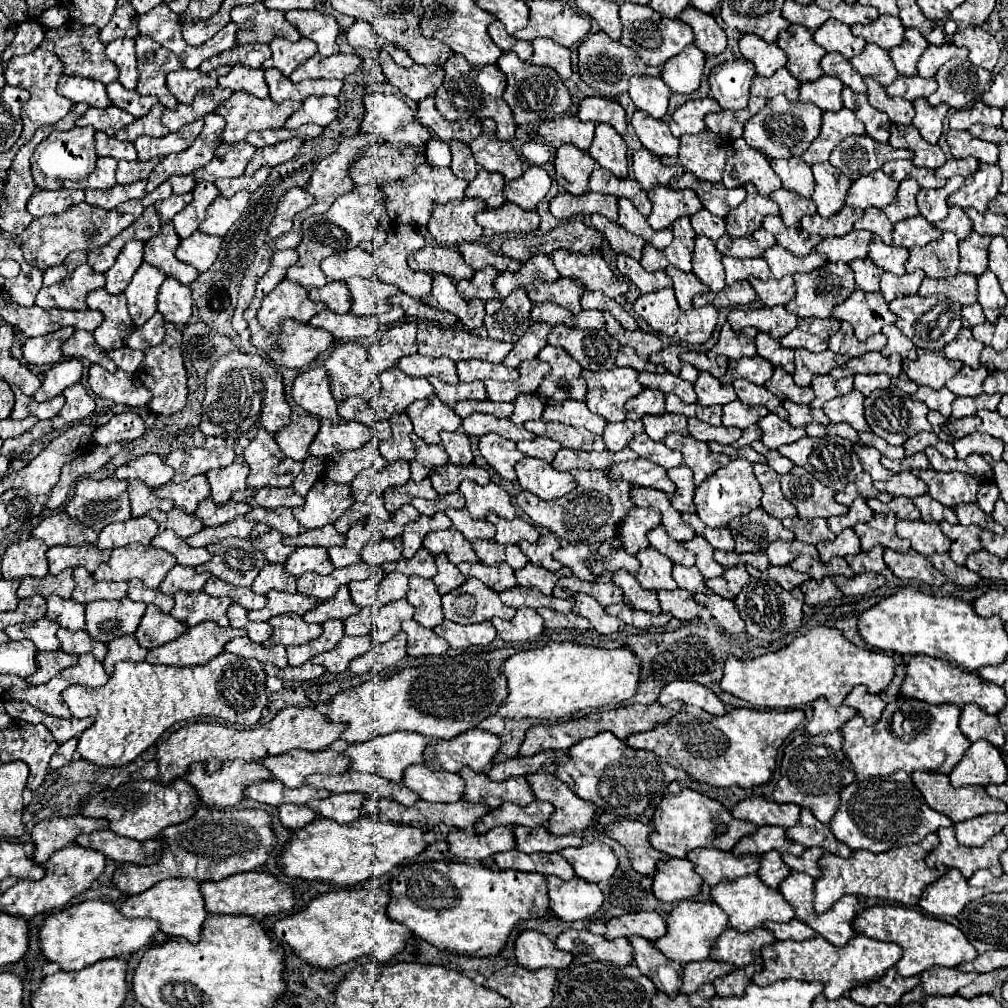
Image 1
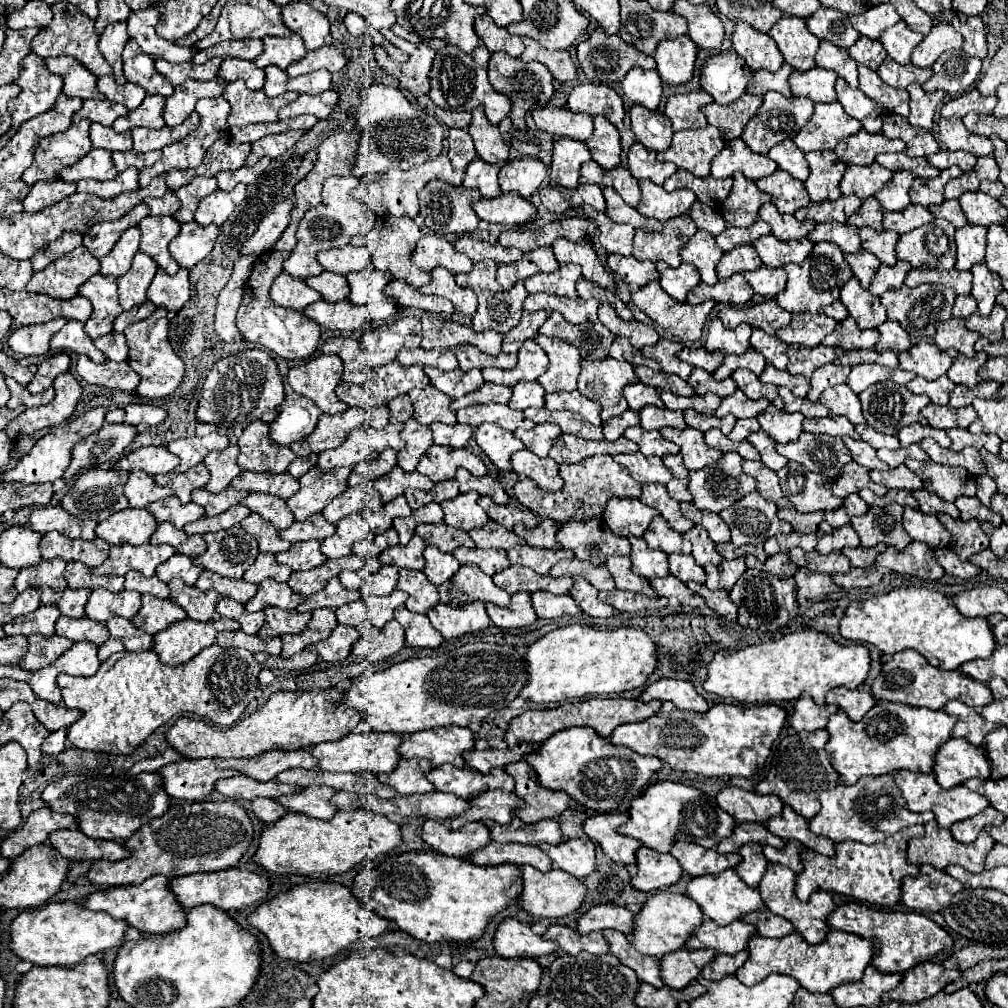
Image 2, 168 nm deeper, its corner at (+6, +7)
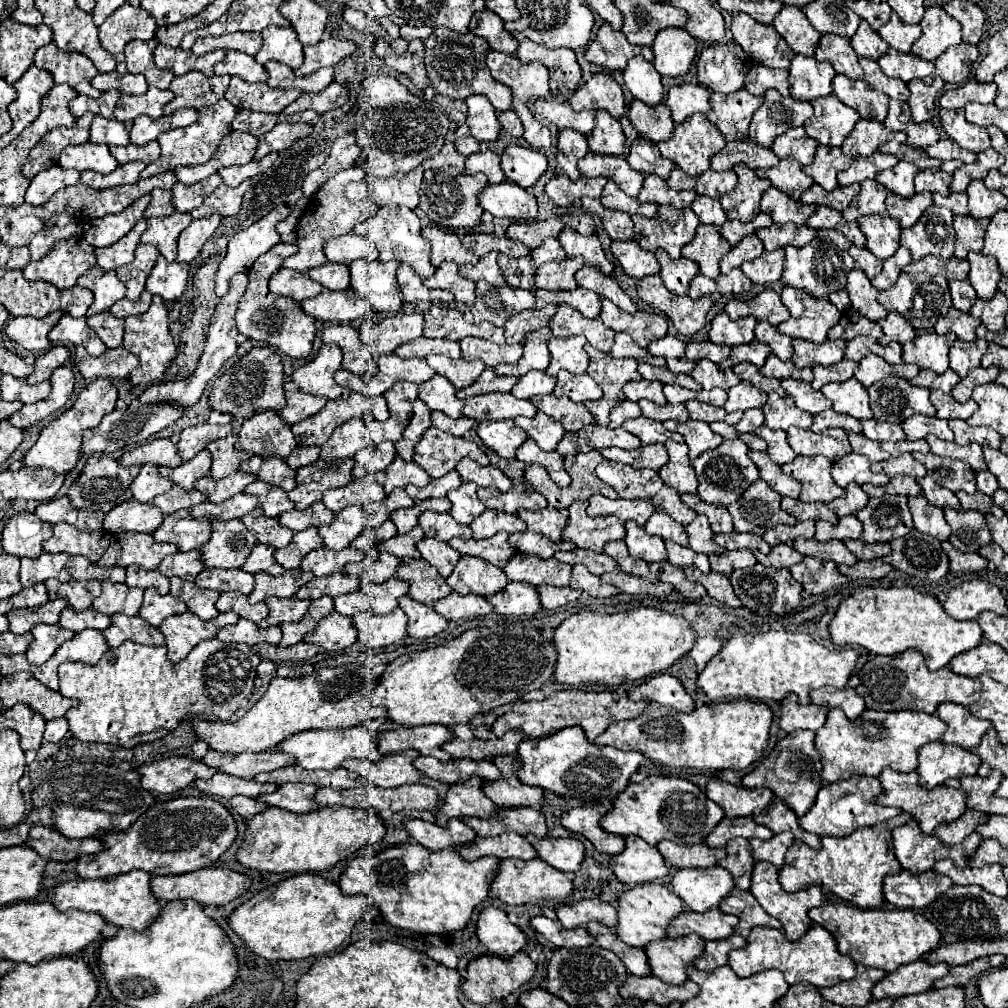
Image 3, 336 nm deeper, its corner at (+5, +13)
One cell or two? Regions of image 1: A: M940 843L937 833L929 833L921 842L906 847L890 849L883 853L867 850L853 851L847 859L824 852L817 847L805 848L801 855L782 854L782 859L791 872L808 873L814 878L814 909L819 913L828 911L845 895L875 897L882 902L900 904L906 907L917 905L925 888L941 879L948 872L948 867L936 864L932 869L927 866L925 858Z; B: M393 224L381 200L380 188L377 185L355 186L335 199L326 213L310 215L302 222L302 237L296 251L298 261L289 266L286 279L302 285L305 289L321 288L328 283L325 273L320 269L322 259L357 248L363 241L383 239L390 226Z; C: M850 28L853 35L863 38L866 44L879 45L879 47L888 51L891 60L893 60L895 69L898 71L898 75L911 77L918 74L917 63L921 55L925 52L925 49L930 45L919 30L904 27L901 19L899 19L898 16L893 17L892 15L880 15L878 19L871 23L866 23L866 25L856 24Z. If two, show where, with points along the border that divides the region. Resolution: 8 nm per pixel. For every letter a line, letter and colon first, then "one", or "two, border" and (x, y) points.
A: two, border (824, 852), (817, 862), (821, 872), (820, 876), (814, 880)
B: one
C: two, border (906, 28), (900, 43), (888, 52)

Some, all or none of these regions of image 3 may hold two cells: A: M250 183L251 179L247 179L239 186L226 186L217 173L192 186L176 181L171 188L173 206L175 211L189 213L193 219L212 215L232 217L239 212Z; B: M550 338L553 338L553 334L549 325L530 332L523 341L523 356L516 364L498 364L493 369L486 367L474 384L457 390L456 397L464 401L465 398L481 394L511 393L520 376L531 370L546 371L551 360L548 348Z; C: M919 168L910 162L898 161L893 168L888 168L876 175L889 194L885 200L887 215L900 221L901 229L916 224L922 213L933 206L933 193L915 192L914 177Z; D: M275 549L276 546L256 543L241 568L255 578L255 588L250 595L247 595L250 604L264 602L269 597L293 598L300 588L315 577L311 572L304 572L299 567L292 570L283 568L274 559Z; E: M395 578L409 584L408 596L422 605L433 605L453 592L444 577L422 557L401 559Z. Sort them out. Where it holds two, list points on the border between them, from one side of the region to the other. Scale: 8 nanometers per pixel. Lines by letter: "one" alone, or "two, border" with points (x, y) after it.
A: two, border (223, 183), (205, 199), (189, 213)
B: two, border (493, 369), (498, 375), (516, 375), (518, 377)
C: two, border (889, 193), (897, 194), (904, 198), (916, 193)
D: two, border (286, 571), (279, 575), (258, 571), (254, 575)
E: one

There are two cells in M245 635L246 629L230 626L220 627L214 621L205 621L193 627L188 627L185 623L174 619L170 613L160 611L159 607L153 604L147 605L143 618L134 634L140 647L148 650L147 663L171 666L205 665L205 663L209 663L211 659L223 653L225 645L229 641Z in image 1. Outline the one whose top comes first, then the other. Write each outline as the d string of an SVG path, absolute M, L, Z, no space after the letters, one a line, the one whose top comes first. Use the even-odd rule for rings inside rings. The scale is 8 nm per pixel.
M149 604L134 636L140 647L151 650L179 638L187 629L185 623L177 621L170 613L164 613L159 607Z
M205 621L188 627L179 638L148 650L146 660L156 665L205 665L223 653L229 641L245 635L246 629L220 627L214 621Z

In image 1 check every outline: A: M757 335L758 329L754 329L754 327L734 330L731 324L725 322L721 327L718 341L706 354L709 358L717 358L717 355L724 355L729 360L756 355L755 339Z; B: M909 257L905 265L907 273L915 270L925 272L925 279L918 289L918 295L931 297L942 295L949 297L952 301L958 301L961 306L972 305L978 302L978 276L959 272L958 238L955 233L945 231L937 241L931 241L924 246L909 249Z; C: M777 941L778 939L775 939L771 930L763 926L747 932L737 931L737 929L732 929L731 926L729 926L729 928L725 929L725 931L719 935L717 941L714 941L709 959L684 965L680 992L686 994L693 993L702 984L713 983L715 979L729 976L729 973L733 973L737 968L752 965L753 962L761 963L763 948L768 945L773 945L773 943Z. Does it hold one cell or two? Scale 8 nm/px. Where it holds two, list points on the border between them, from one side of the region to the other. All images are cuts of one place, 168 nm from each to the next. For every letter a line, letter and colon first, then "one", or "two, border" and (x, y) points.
A: one
B: two, border (959, 272), (943, 278), (926, 277)
C: two, border (709, 958), (722, 960), (738, 967)

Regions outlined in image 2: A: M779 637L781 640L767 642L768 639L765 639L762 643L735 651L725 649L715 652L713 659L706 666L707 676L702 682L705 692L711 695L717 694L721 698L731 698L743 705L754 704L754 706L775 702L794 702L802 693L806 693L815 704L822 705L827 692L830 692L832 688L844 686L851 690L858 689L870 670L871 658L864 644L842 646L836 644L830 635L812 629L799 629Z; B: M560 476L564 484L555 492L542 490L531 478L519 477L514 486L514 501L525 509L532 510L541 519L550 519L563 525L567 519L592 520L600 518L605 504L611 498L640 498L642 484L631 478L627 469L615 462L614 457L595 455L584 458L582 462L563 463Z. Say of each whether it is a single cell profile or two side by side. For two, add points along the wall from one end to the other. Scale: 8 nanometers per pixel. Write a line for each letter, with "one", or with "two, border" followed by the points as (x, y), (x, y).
A: one
B: one

